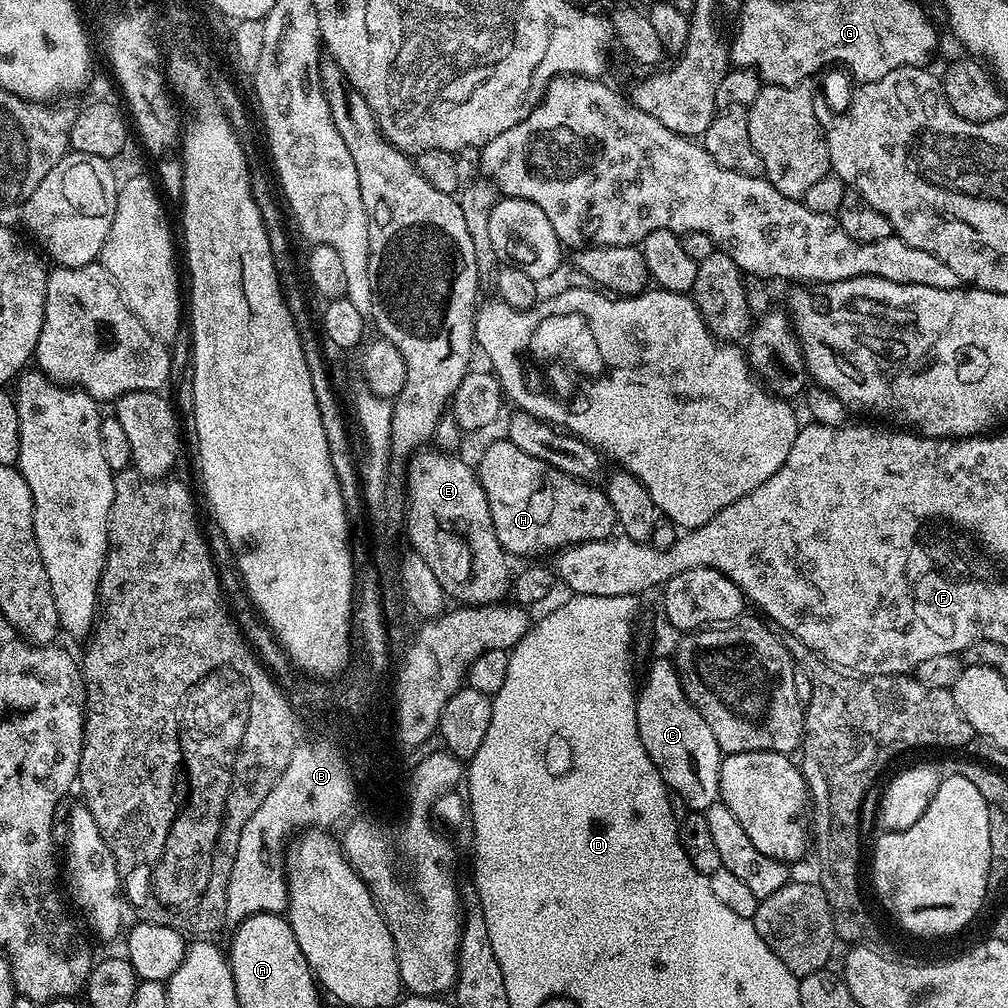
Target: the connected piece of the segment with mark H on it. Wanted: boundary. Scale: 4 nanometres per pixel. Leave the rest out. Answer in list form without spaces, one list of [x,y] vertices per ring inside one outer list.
[[[503,438],[485,450],[480,468],[478,464],[480,485],[488,495],[493,530],[505,552],[512,556],[540,558],[543,552],[556,554],[574,544],[609,539],[618,521],[607,491],[603,487],[591,488],[551,468],[538,457]]]

